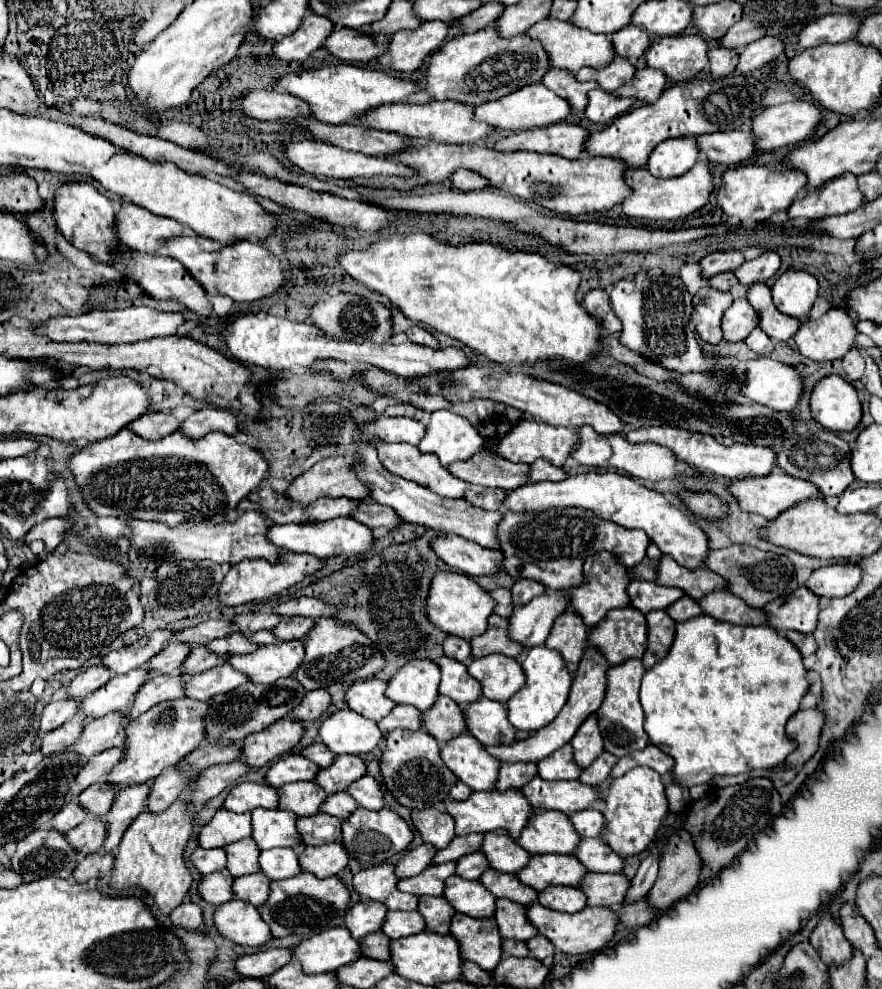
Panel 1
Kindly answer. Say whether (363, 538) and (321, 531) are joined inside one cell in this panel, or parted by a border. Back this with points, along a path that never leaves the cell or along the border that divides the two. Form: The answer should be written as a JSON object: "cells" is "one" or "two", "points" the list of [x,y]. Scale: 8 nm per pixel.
{"cells":"one","points":[[356,542]]}

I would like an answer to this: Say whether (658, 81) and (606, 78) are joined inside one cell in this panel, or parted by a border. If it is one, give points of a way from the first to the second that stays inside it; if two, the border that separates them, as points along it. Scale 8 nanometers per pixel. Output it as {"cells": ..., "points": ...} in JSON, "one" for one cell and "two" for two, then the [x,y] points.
{"cells":"two","points":[[614,93],[616,90],[618,90],[618,88],[620,88],[620,86],[623,86],[626,82],[632,80],[633,75],[637,72],[637,70]]}

